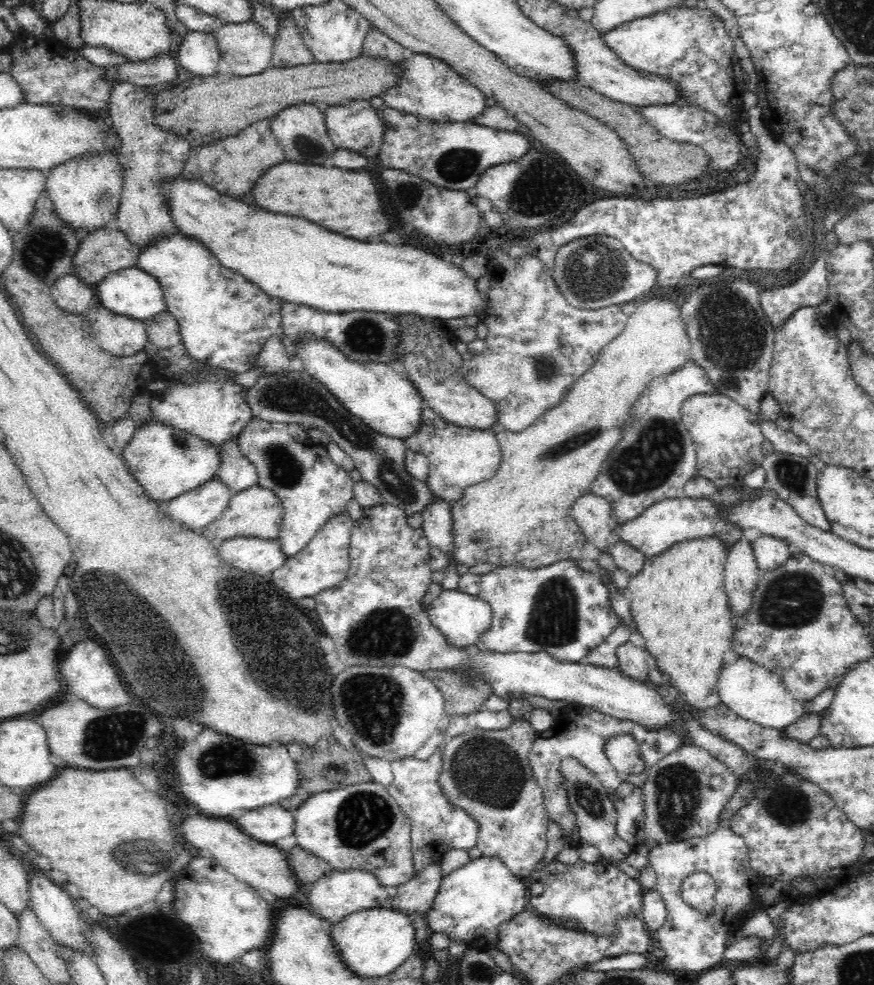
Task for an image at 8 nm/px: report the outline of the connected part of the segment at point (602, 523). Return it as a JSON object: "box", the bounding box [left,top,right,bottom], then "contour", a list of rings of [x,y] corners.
{"box":[571,492,613,553],"contour":[[[588,492],[574,501],[571,515],[586,540],[599,552],[608,553],[608,536],[612,532],[608,524],[613,520],[611,502]]]}

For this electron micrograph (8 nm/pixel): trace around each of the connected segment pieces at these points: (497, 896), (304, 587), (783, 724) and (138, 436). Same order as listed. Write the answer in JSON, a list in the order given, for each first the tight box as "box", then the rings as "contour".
[{"box":[425,856,527,950],"contour":[[[482,856],[444,876],[425,919],[433,933],[444,932],[454,942],[485,950],[496,944],[500,924],[526,910],[527,898],[524,878],[514,876],[498,858]]]},{"box":[268,511,355,598],"contour":[[[346,511],[333,516],[314,535],[296,556],[286,559],[278,570],[274,570],[268,578],[272,578],[274,587],[288,598],[312,598],[319,592],[338,586],[346,578],[349,569],[349,550],[351,532],[355,521]]]},{"box":[717,656,808,731],"contour":[[[738,656],[732,665],[724,664],[718,678],[717,688],[722,704],[726,704],[731,712],[738,714],[743,720],[782,731],[808,713],[804,703],[793,698],[774,670],[742,656]]]},{"box":[120,420,221,502],"contour":[[[152,420],[137,429],[133,439],[123,448],[120,455],[125,460],[130,474],[146,490],[146,495],[152,500],[164,502],[217,478],[221,463],[219,448],[220,446],[210,444],[185,430]]]}]

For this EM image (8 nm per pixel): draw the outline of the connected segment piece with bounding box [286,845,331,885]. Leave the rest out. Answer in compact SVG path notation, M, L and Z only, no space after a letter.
M295 845L290 852L286 852L289 867L302 884L312 884L323 874L331 870L331 866L316 855Z

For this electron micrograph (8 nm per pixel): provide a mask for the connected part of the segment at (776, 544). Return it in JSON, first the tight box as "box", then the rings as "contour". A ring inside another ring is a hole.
{"box":[751,535,791,573],"contour":[[[762,535],[751,545],[757,567],[762,573],[778,568],[791,557],[789,544],[775,536]]]}

